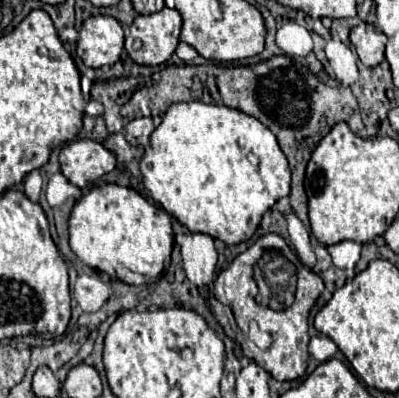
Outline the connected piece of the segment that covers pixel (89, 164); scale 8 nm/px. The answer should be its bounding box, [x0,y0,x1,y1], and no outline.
[59,139,117,189]

